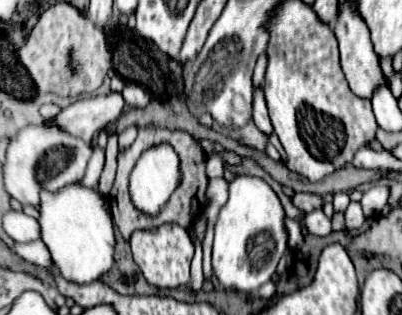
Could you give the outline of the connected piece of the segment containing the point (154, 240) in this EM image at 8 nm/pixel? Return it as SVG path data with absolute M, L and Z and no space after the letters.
M163 225L157 231L135 231L131 235L131 251L145 279L155 287L179 287L189 283L189 267L195 253L193 239L179 225Z

